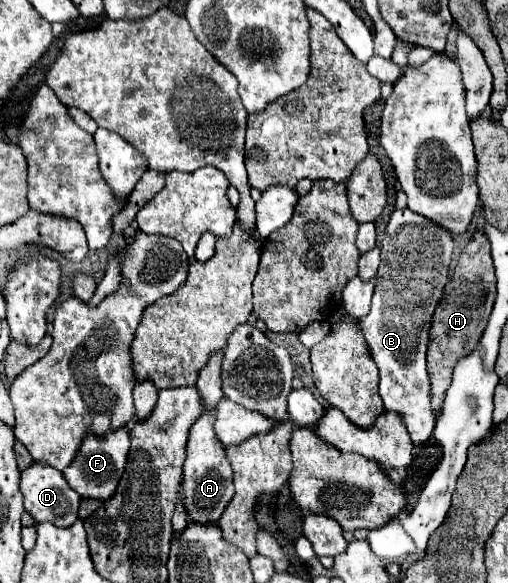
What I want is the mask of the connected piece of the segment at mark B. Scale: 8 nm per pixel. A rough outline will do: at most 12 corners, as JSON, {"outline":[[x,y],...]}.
{"outline":[[395,209],[371,311],[351,317],[387,411],[435,429],[425,367],[453,237]]}

